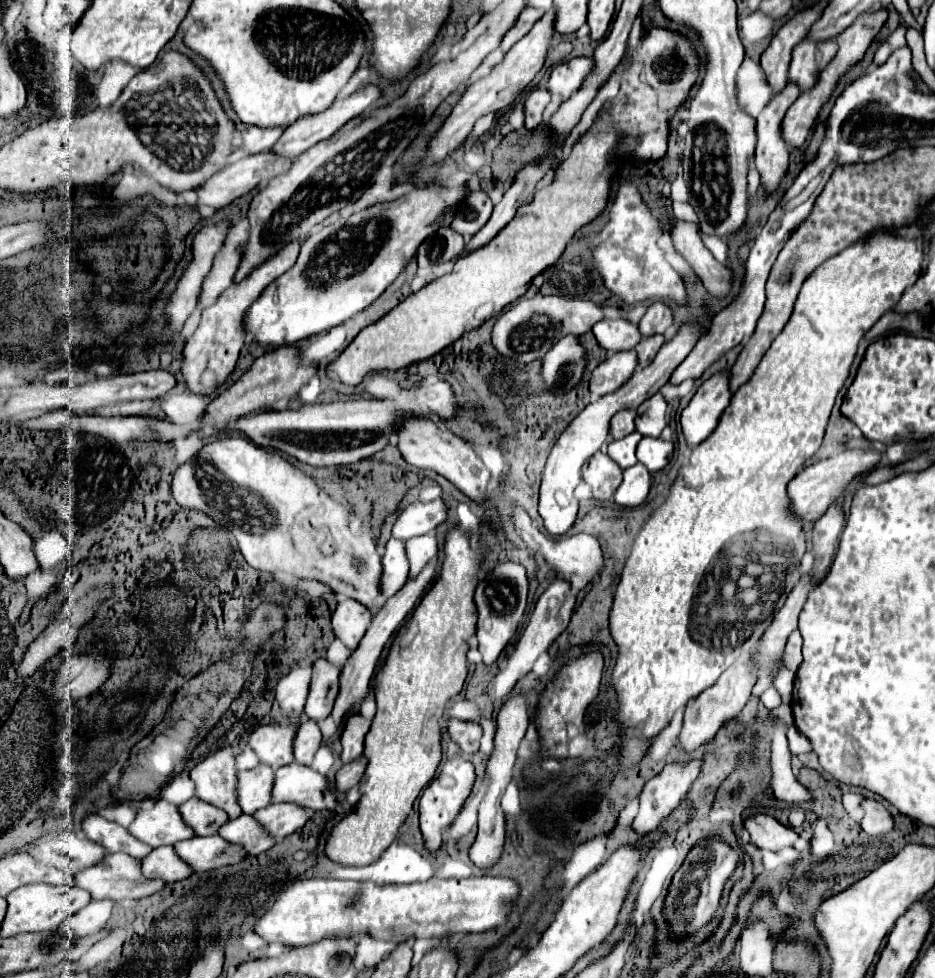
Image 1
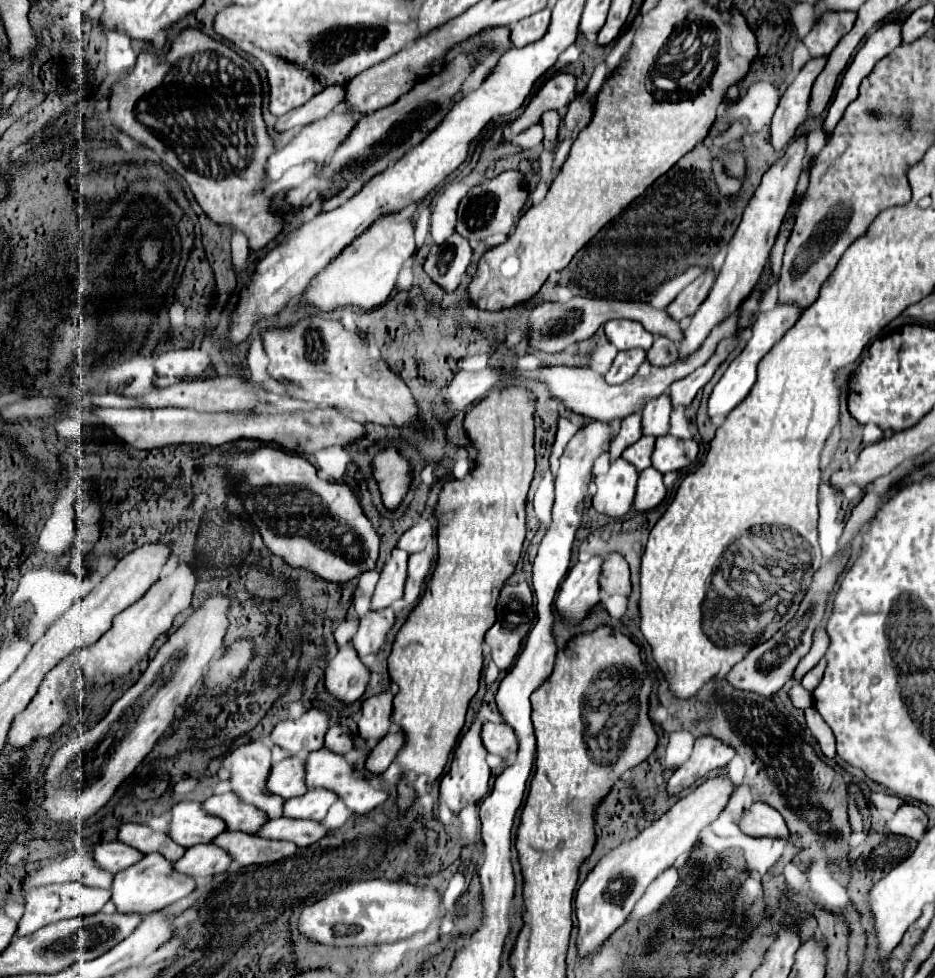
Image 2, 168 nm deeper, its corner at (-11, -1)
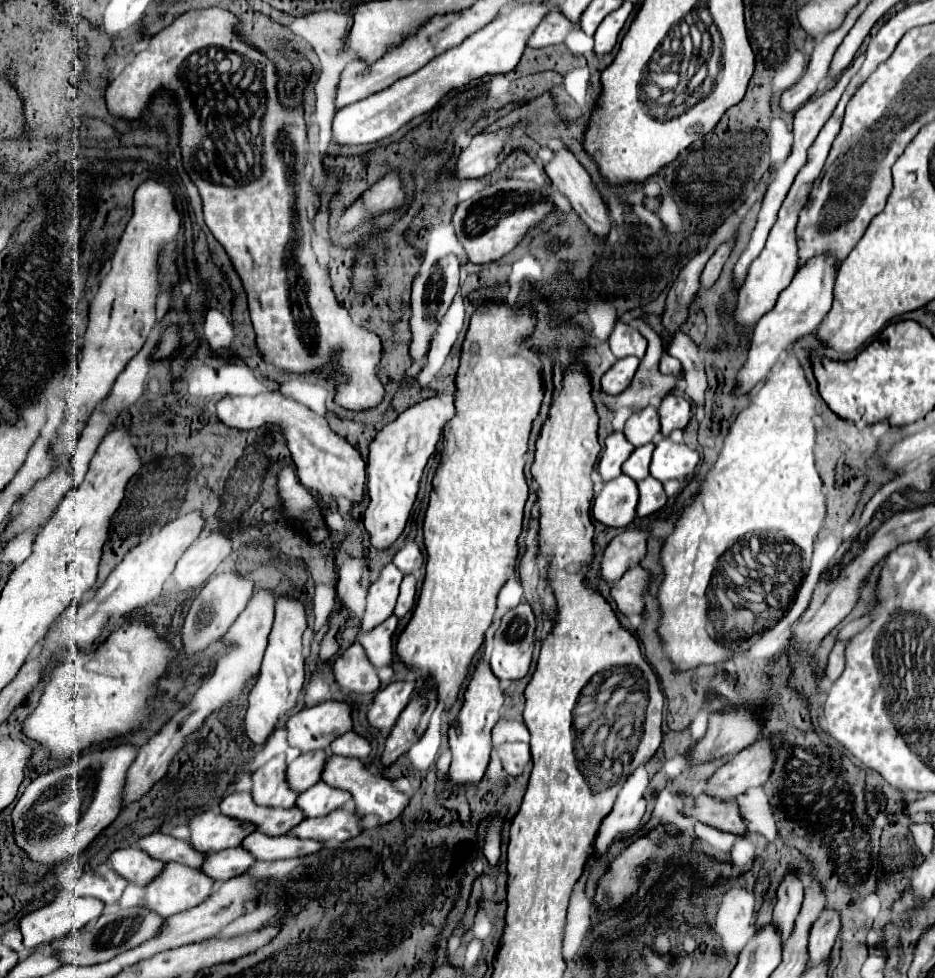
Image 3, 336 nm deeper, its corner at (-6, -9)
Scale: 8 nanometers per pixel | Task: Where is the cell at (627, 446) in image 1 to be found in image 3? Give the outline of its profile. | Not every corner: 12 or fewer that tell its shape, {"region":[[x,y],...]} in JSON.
{"region":[[654,443],[634,449],[622,471],[634,481],[650,475]]}

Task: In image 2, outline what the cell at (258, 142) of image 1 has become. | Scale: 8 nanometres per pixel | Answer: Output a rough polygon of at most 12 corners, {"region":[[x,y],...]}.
{"region":[[341,85],[325,89],[307,105],[291,111],[299,129],[327,117],[343,97]]}

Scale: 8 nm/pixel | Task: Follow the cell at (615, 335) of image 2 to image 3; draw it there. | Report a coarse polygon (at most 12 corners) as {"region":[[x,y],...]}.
{"region":[[618,323],[608,341],[618,359],[642,359],[646,339],[638,329]]}

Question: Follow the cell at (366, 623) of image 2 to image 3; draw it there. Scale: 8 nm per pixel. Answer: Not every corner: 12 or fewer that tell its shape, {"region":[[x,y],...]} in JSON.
{"region":[[398,617],[374,631],[360,633],[368,659],[376,667],[392,665],[392,637]]}

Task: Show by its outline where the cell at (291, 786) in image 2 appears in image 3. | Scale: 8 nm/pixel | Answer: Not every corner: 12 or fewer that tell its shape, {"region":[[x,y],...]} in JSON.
{"region":[[326,751],[302,753],[288,765],[294,791],[310,789],[322,777]]}

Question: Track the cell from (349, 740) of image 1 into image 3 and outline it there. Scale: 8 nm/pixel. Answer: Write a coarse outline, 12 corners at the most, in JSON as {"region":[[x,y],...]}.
{"region":[[416,681],[390,683],[368,711],[370,725],[392,729]]}

